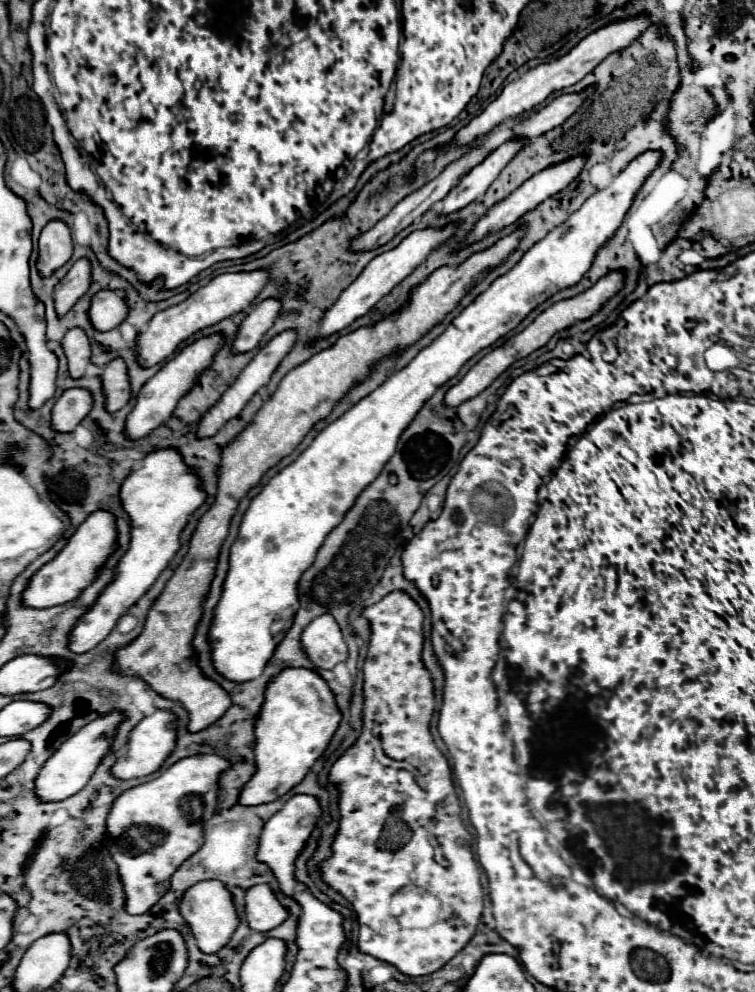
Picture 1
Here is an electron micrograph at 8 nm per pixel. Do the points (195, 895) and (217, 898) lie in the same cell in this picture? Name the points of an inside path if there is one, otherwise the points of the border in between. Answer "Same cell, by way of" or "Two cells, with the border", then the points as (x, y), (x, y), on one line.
Same cell, by way of (206, 895)

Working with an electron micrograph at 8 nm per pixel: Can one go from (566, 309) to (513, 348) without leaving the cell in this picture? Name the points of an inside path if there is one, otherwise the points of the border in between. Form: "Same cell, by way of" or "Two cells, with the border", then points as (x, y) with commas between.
Same cell, by way of (539, 328)

